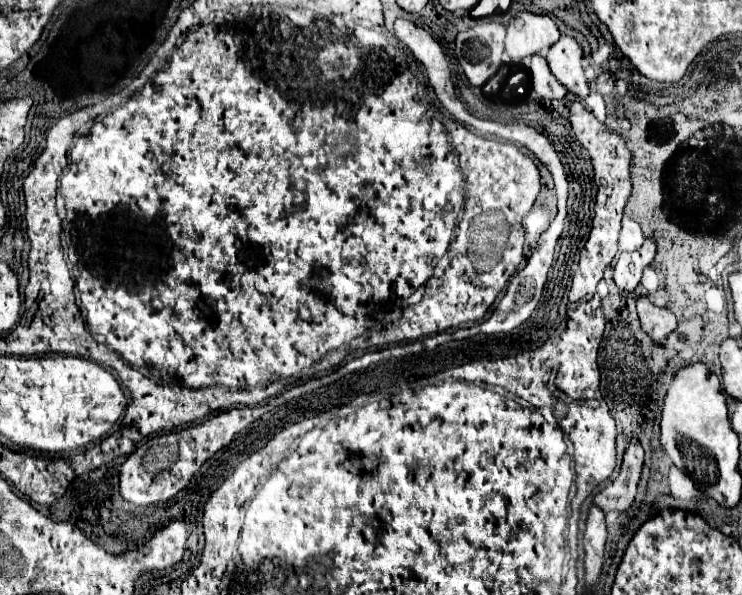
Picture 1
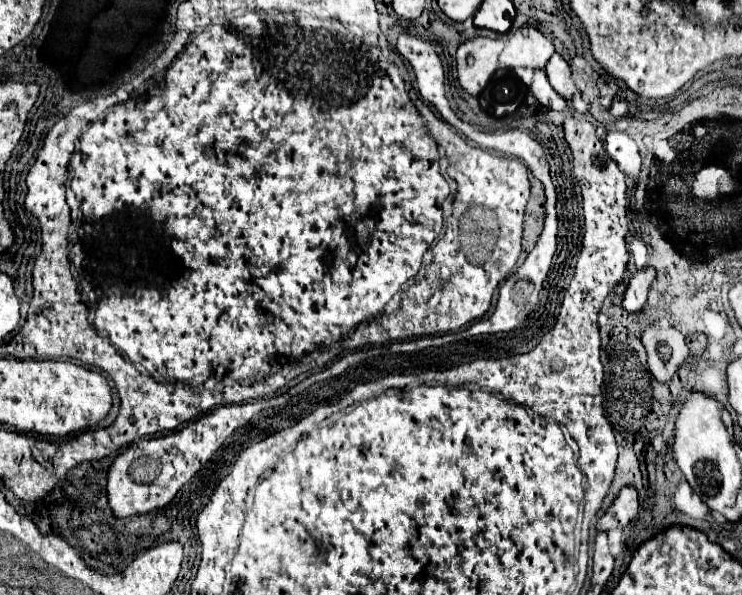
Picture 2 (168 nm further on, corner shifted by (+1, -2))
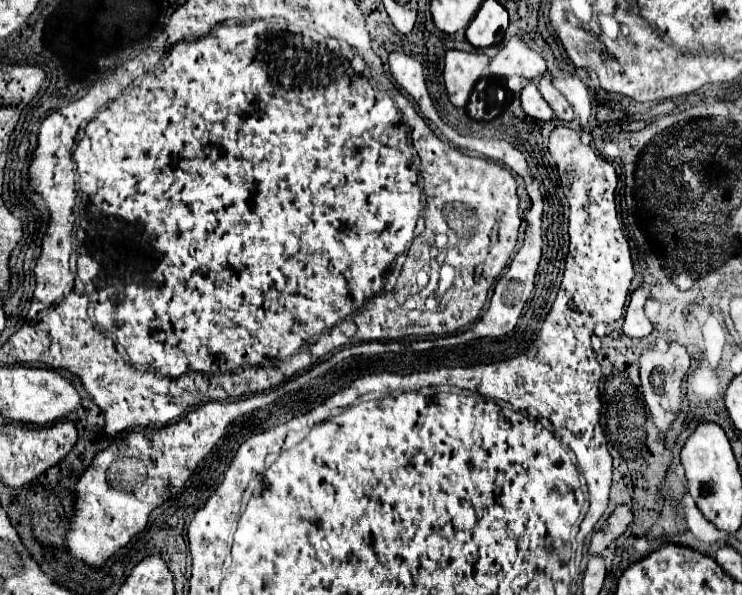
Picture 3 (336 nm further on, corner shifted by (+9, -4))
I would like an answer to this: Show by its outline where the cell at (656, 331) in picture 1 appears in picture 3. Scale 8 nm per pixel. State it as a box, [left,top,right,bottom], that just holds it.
[641,344,689,432]

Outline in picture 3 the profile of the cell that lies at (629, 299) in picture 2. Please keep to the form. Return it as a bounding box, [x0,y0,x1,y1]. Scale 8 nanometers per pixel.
[623,284,653,338]

